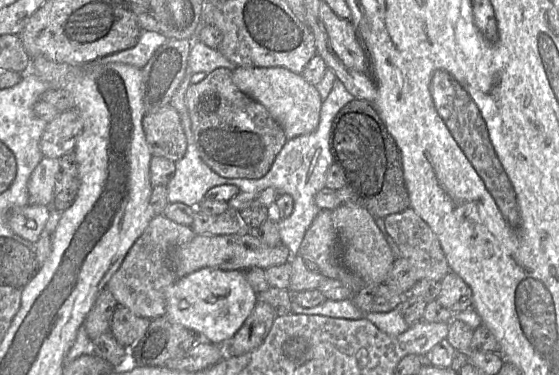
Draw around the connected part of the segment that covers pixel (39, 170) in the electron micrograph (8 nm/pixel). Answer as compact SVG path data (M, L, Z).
M42 158L28 181L28 204L51 207L55 176L58 169L58 159Z

